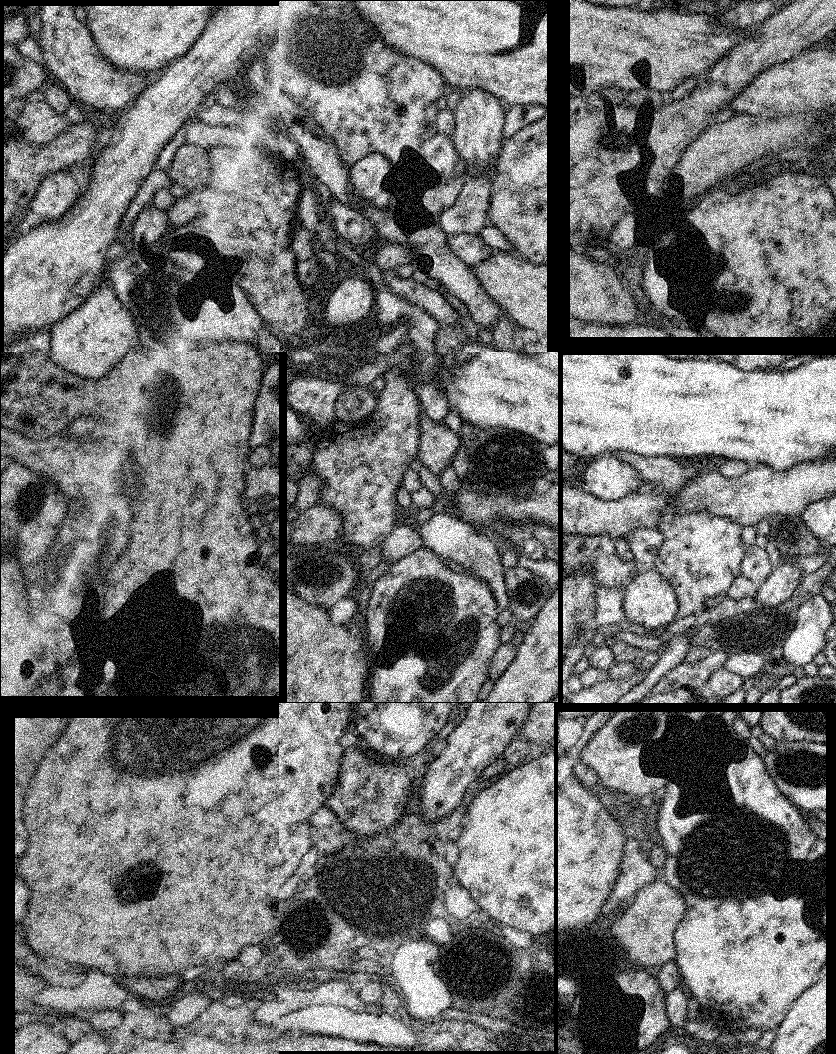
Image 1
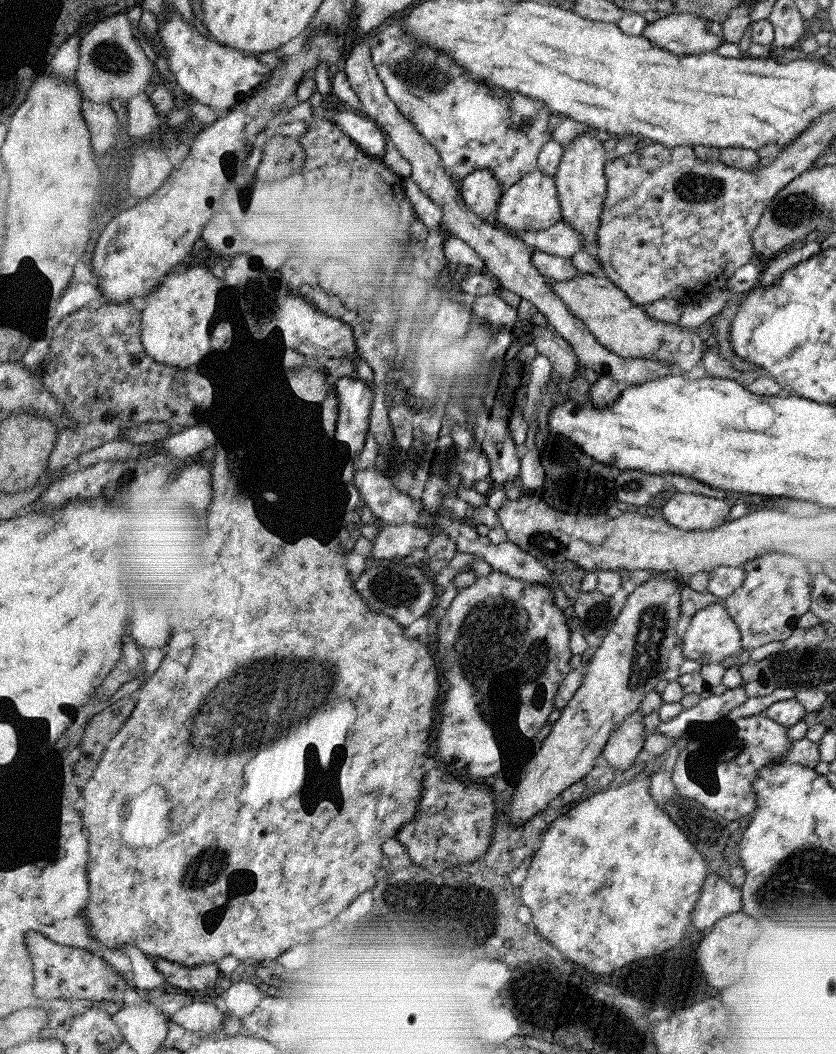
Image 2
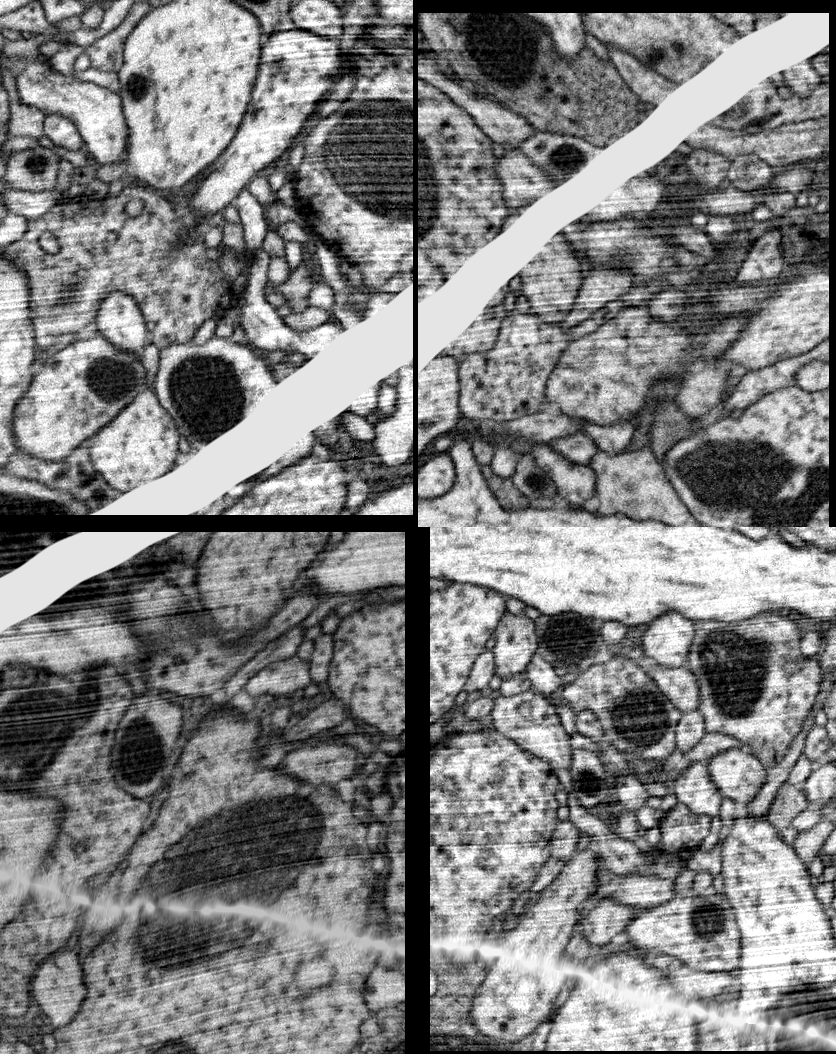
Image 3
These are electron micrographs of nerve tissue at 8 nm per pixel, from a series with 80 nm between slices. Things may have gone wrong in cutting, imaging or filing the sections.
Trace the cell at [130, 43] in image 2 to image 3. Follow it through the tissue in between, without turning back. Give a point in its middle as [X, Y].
[36, 169]

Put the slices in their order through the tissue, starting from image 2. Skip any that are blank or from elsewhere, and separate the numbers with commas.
2, 1, 3

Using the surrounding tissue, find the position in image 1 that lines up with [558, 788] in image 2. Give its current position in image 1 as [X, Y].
[489, 757]

